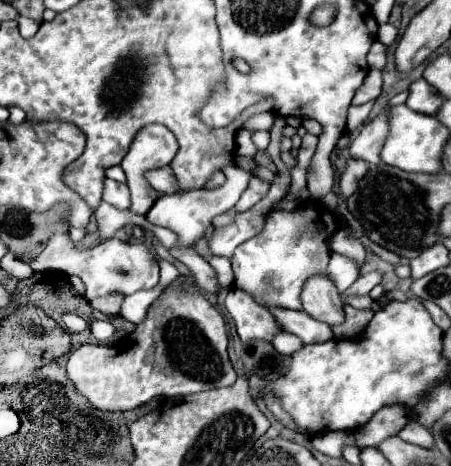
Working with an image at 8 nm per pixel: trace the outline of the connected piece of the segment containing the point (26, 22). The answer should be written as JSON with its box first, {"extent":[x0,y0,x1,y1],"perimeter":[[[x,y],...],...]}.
{"extent":[17,17,39,39],"perimeter":[[[19,17],[17,21],[19,21],[19,31],[21,31],[21,35],[23,35],[25,39],[33,37],[33,35],[37,33],[37,29],[39,29],[39,21],[35,21],[35,19],[29,19],[29,17]]]}

